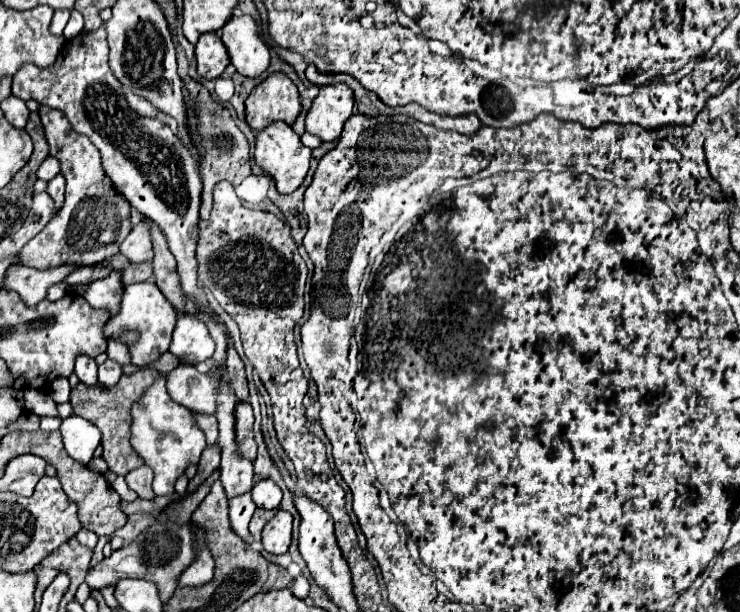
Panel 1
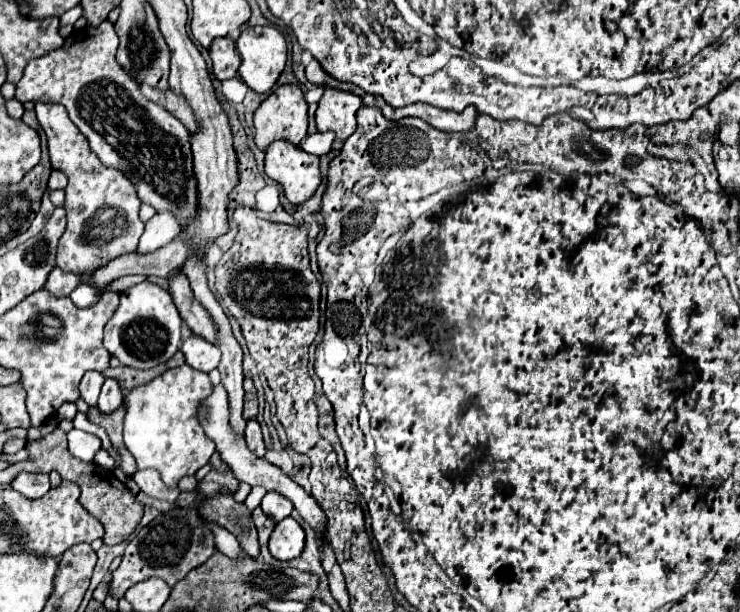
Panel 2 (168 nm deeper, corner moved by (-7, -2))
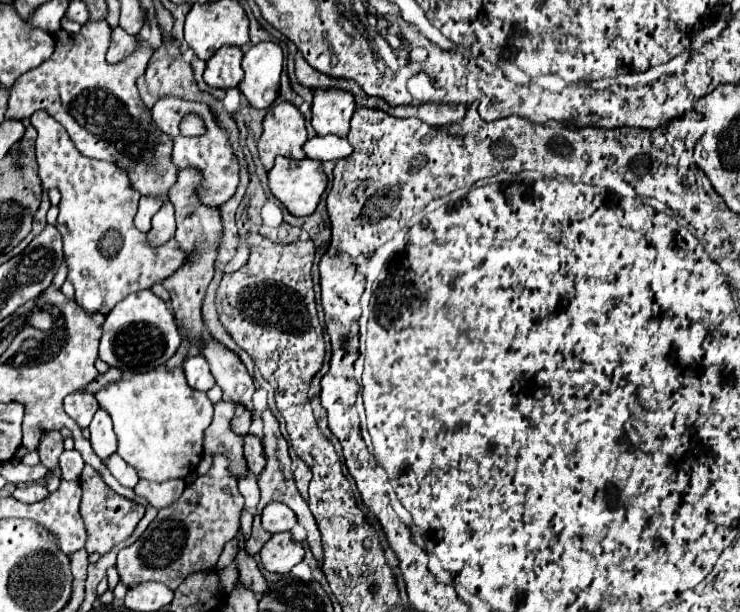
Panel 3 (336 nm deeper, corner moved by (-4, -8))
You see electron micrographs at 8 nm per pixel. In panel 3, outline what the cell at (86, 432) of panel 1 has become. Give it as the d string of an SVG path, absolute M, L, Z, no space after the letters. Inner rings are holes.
M64 450L60 456L60 472L62 480L78 480L84 468L84 460L76 450Z

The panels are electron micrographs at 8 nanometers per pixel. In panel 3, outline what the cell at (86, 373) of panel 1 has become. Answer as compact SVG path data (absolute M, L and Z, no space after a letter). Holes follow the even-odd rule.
M72 392L64 398L64 412L80 426L88 428L92 422L94 412L98 410L96 398L92 394L82 394L82 392Z

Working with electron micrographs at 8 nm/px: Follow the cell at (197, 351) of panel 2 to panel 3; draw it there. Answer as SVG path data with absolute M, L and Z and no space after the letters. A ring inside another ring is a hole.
M188 356L184 360L184 370L186 370L186 378L188 378L188 384L194 388L194 390L200 390L200 392L208 392L216 382L214 382L214 376L208 368L208 362L204 360L204 356Z

